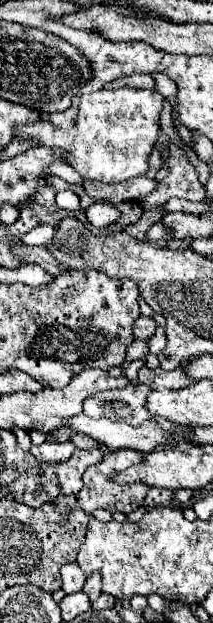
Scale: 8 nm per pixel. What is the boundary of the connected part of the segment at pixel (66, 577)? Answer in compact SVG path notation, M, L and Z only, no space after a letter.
M67 563L61 567L61 579L63 579L63 591L67 595L77 593L85 585L85 575L77 563Z

